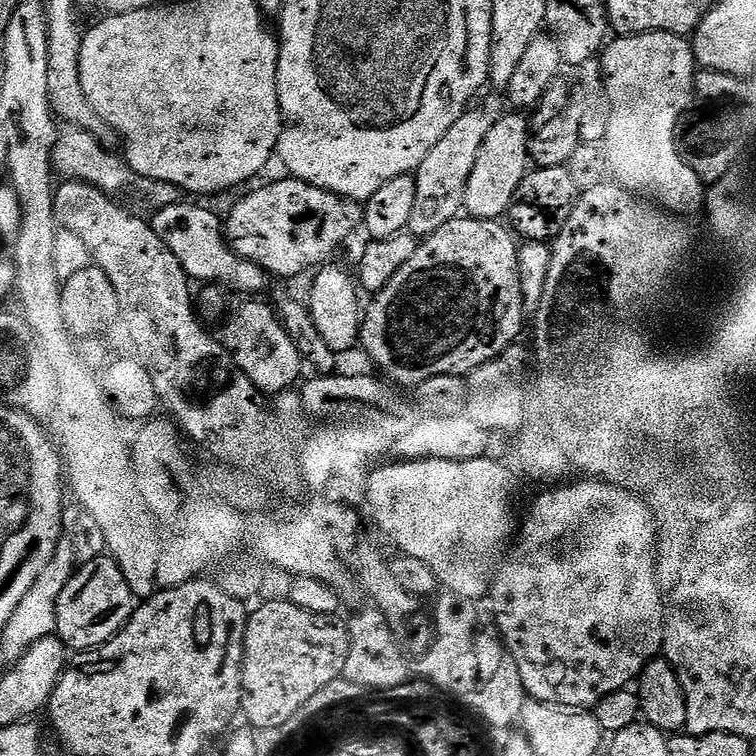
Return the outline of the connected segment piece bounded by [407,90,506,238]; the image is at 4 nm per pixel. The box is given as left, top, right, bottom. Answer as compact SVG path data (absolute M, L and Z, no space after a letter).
M492 90L481 95L468 105L463 114L438 138L438 146L426 154L419 168L416 169L417 190L415 193L414 208L411 211L407 231L417 238L433 236L446 222L457 219L464 212L464 195L466 182L474 170L474 162L478 162L478 150L482 142L486 142L486 134L506 114L506 100L499 91Z

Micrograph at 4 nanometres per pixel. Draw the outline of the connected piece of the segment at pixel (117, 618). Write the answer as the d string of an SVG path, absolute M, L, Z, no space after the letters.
M99 556L79 565L70 582L66 582L66 590L62 590L58 598L55 635L60 637L65 649L76 654L101 648L120 633L137 604L137 597L133 596L130 586L126 586L126 578L122 578L122 570L118 570L111 556Z

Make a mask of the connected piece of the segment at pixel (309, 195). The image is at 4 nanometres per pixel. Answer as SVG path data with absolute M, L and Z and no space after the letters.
M283 179L260 188L238 201L228 218L225 217L224 229L228 244L244 260L254 262L273 277L292 278L327 263L332 258L330 256L351 236L352 232L363 225L364 209L359 201L334 195L304 180Z

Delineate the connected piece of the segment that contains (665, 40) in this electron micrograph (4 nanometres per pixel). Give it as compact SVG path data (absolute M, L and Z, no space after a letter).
M669 32L624 34L605 47L602 67L606 81L606 99L612 105L610 130L606 130L602 147L608 156L608 166L615 183L640 199L681 218L688 218L691 212L699 213L704 207L705 181L694 174L694 170L690 170L676 149L676 127L680 116L692 101L698 75L693 45L685 37Z

